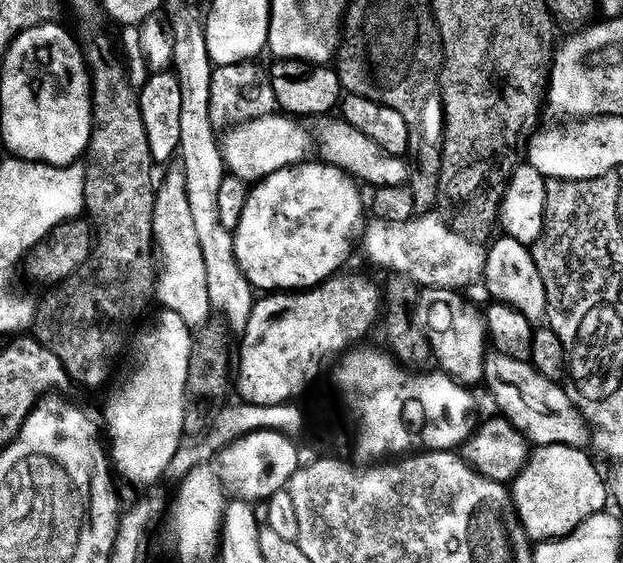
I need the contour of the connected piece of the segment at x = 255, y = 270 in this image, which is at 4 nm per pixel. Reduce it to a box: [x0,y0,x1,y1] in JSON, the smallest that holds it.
[233,165,363,292]

